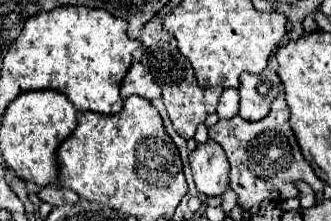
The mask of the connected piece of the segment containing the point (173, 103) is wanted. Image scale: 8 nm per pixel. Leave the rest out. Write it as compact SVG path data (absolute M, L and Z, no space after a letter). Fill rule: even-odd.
M159 43L159 45L151 45L149 49L145 49L141 63L149 67L155 83L163 89L163 103L167 107L167 113L173 121L175 131L183 137L183 139L191 139L199 127L199 123L203 123L203 119L209 113L215 113L215 107L219 103L219 95L223 89L219 87L199 87L195 81L195 73L191 69L191 63L179 53L179 49L175 47L175 43Z

